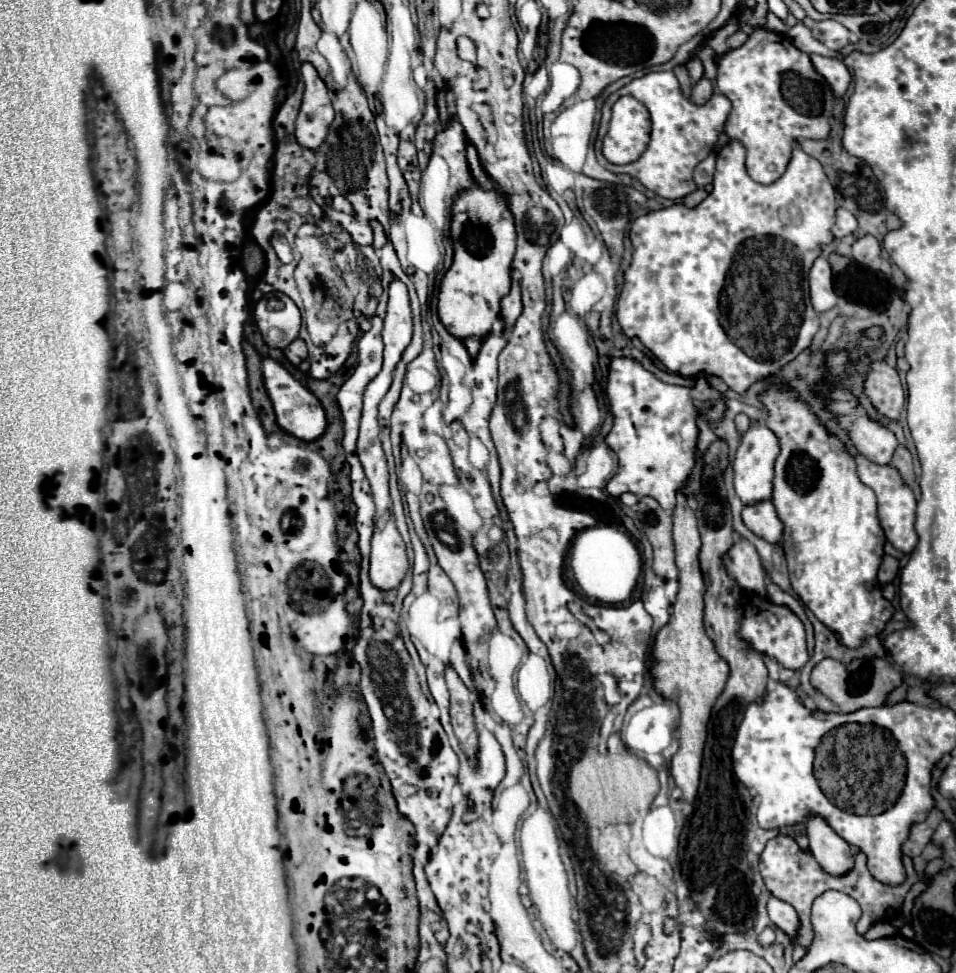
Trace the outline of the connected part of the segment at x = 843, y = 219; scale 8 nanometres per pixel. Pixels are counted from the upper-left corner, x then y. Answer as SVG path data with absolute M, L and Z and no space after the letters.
M838 208L838 212L836 212L836 224L834 224L834 228L832 228L834 236L840 240L840 238L856 232L856 228L858 228L856 216L854 216L852 212L844 210L844 208Z

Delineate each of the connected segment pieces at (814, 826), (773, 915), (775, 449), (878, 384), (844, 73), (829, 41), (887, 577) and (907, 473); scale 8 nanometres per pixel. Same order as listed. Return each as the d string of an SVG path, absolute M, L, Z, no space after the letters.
M808 814L804 818L804 828L810 840L810 852L828 874L838 876L854 866L854 852L850 852L850 844L840 838L824 818Z
M770 896L768 916L782 932L786 932L790 938L794 938L794 934L798 930L798 916L796 916L796 910L788 902Z
M752 424L748 432L742 436L740 448L734 458L734 488L736 494L744 504L756 504L760 500L770 498L772 494L772 478L774 478L774 460L776 454L780 454L780 442L772 430L768 430L764 424Z
M886 362L872 364L864 388L880 414L898 420L904 406L904 390L898 372L892 366Z
M812 54L812 64L816 66L816 70L828 80L828 84L832 86L836 96L844 96L850 84L850 72L844 66L844 60L838 58L828 58L828 56L820 56L820 54Z
M824 20L824 22L816 22L816 26L812 28L812 36L816 40L820 40L824 46L828 46L830 50L838 52L848 44L848 30L836 22L836 20Z
M884 556L882 560L882 566L880 566L880 572L878 572L878 582L880 584L888 584L892 582L900 572L900 566L898 566L898 560L892 558L892 556Z
M898 446L896 454L892 456L892 466L898 468L900 476L904 478L906 484L914 482L914 468L912 468L912 454L908 452L906 446Z

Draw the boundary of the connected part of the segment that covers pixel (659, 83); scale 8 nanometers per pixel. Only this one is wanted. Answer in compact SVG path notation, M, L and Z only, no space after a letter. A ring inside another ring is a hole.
M652 72L652 74L646 74L638 80L632 80L630 84L620 88L618 92L610 94L608 100L604 102L602 122L600 122L598 140L596 140L596 158L606 170L610 170L614 174L630 174L632 178L638 178L640 184L646 186L648 190L652 190L654 194L658 194L662 198L670 198L670 200L684 198L686 194L696 190L696 184L692 182L692 170L714 149L716 140L724 128L724 122L730 114L730 108L732 108L730 100L724 94L712 94L712 98L704 106L696 105L687 98L684 101L678 95L684 94L682 94L674 72ZM626 94L634 96L636 100L640 100L648 108L652 120L652 132L646 149L648 152L644 152L640 156L640 160L626 164L626 166L614 166L600 152L602 128L608 128L614 102Z

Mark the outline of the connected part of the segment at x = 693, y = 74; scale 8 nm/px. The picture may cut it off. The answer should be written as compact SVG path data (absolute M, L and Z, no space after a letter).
M694 56L688 64L686 64L686 68L688 68L688 74L690 74L690 80L692 80L692 84L696 84L700 78L702 78L702 72L704 72L704 68L702 68L702 62Z

